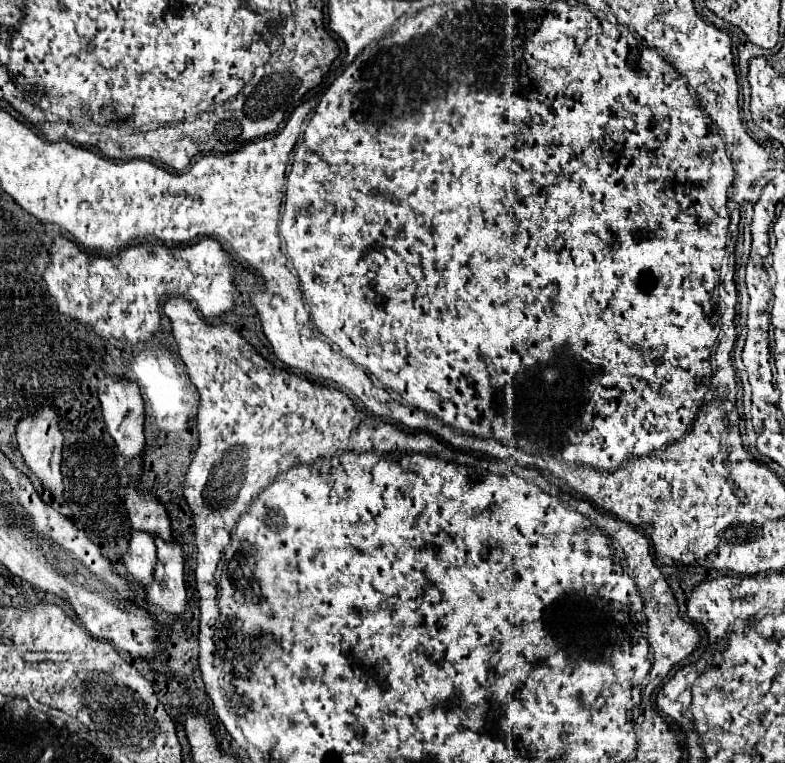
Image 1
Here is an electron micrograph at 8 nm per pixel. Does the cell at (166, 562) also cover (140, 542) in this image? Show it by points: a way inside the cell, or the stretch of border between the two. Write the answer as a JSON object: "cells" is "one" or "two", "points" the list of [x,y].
{"cells":"two","points":[[146,587],[150,586],[151,584],[151,579],[153,578],[155,565],[157,562],[157,550],[154,538]]}

